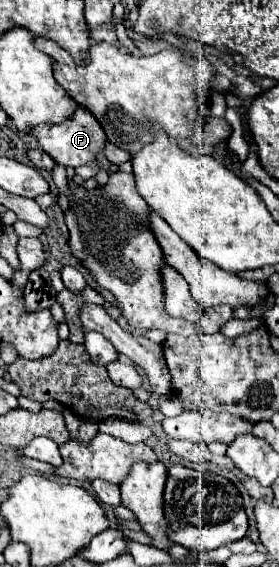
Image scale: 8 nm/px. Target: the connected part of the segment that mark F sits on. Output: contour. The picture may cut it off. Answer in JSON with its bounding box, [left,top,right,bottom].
[30,106,108,188]

